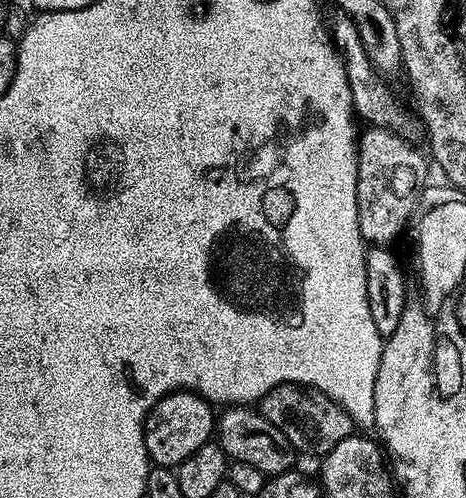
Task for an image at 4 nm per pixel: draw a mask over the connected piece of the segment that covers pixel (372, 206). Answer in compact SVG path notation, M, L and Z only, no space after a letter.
M369 126L366 129L366 132L360 133L357 141L357 221L361 237L370 245L381 246L389 242L385 240L396 238L397 224L410 219L411 209L419 200L421 179L425 176L425 160L405 141L404 135L388 132L386 128Z

